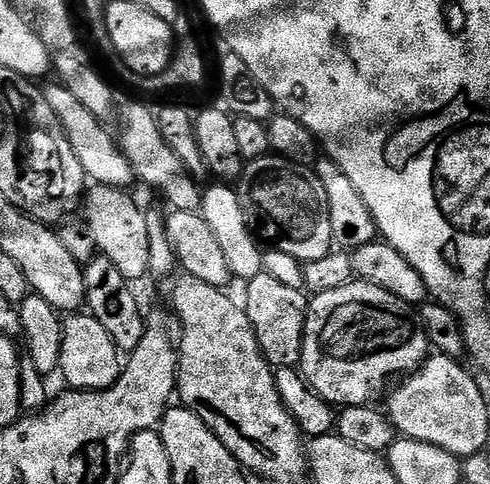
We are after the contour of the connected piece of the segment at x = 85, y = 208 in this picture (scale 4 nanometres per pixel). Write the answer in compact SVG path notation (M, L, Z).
M97 184L89 187L82 197L82 219L96 243L99 255L110 258L114 266L130 282L149 275L150 241L146 230L145 209L139 208L123 188Z

